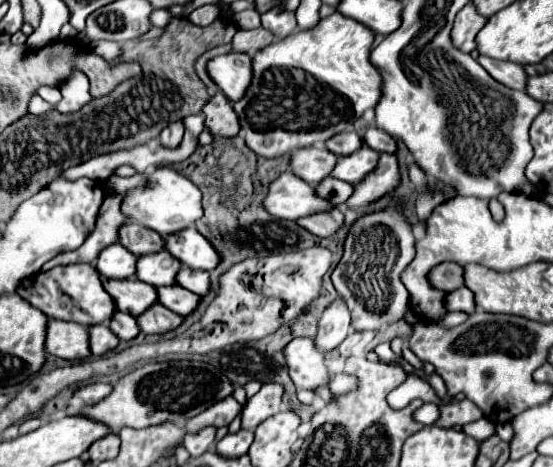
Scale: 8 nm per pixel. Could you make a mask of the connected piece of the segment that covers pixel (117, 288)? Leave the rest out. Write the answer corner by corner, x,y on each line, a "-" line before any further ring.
138,278
130,280
104,280
104,288
112,296
116,308
120,312
132,314
134,318
148,310
148,306
156,304
156,288
140,282

